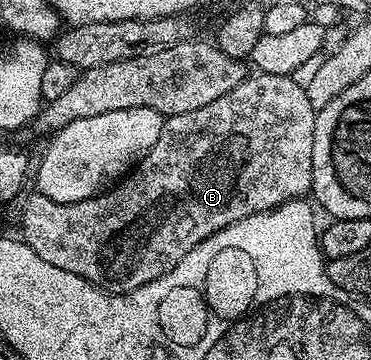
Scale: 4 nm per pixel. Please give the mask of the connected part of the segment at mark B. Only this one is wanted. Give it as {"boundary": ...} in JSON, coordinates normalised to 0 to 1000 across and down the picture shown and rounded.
{"boundary":[[[698,206],[671,208],[620,261],[598,261],[580,283],[563,283],[534,306],[512,306],[501,317],[469,317],[450,325],[437,350],[437,372],[426,372],[426,394],[404,406],[404,417],[388,442],[332,492],[321,506],[299,514],[264,544],[245,544],[221,561],[146,561],[146,550],[124,550],[124,539],[105,531],[73,553],[73,569],[62,581],[59,611],[49,625],[67,678],[113,717],[113,728],[137,728],[156,739],[156,750],[178,750],[189,761],[210,761],[232,783],[243,783],[251,800],[270,800],[280,811],[348,811],[372,806],[372,794],[394,794],[418,778],[434,778],[447,758],[469,750],[523,683],[534,683],[555,661],[566,661],[582,644],[596,644],[609,628],[642,617],[666,600],[682,600],[698,589],[725,589],[765,567],[774,556],[806,556],[827,547],[841,528],[841,431],[846,428],[846,339],[852,336],[854,303],[836,294],[830,250],[803,239],[782,211],[760,206]]]}

